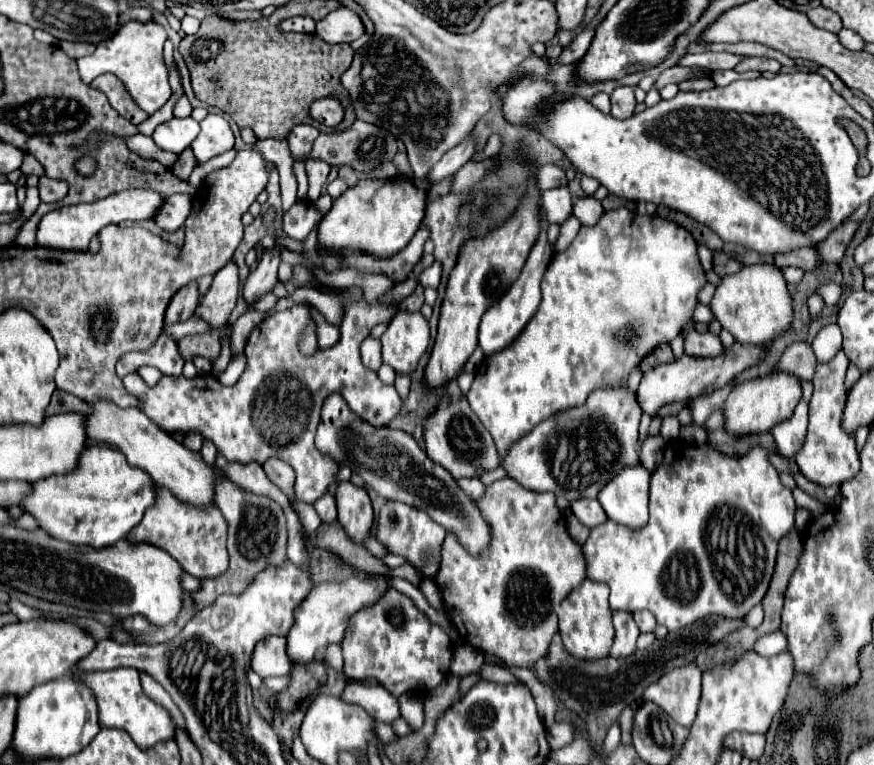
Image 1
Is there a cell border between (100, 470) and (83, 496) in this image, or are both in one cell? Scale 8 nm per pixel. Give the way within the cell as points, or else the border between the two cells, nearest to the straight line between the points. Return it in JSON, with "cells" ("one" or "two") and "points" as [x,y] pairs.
{"cells":"one","points":[[91,488]]}

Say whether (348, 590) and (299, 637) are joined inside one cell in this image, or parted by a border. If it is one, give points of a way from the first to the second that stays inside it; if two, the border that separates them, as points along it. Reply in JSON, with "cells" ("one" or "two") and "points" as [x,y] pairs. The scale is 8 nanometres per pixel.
{"cells":"one","points":[[318,609]]}

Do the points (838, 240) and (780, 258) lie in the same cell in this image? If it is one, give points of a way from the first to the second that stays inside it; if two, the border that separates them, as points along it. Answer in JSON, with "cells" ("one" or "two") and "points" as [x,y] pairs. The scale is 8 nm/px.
{"cells":"two","points":[[814,247],[816,249],[816,252],[818,253],[818,258],[821,263]]}

